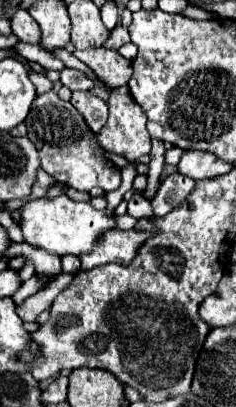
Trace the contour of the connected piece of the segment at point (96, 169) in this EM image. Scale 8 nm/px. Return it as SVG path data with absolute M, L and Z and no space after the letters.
M42 93L34 99L34 109L26 117L28 139L36 145L40 153L42 169L52 175L58 183L74 187L78 191L90 191L92 187L102 187L106 193L120 187L120 173L108 167L102 147L96 141L96 135L90 133L82 115L76 109L68 109L68 103L62 103L56 93Z

